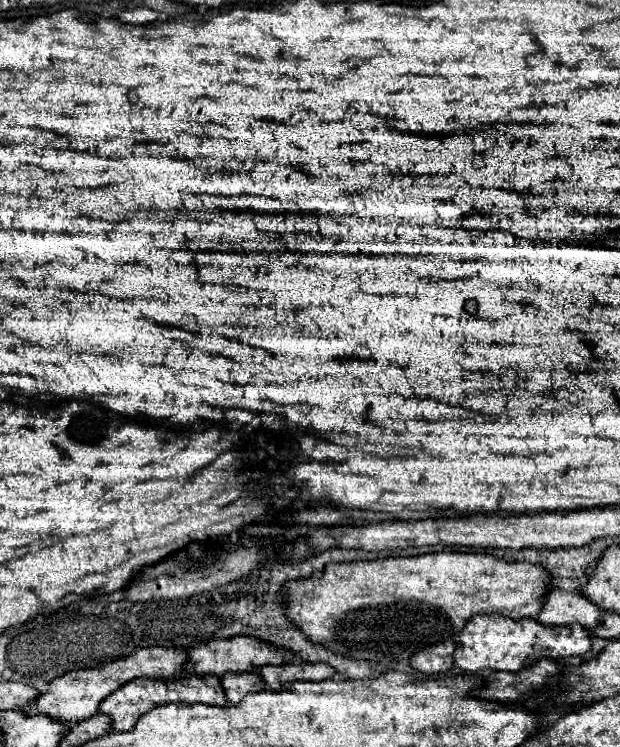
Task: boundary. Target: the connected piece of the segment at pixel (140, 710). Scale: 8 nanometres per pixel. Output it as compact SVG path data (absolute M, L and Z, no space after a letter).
M126 683L116 693L108 695L100 703L100 711L112 719L114 731L130 731L134 723L152 709L150 699L142 699L142 691L134 691L132 683Z

